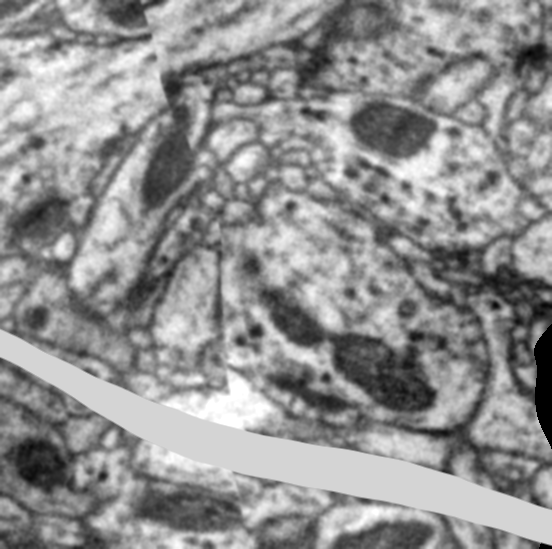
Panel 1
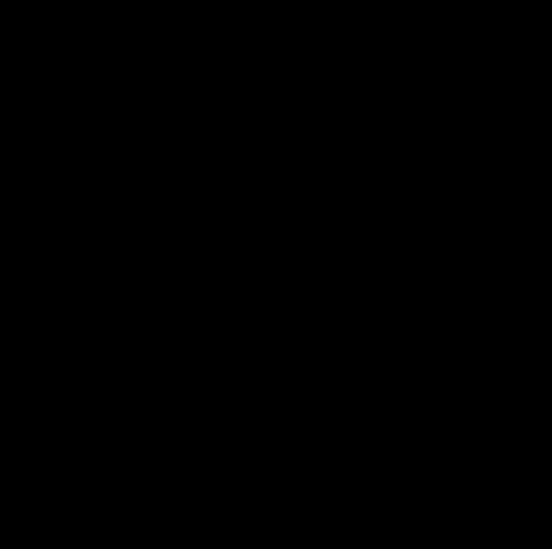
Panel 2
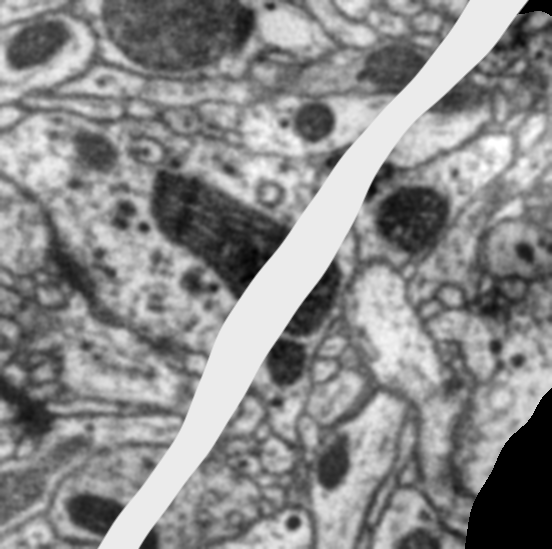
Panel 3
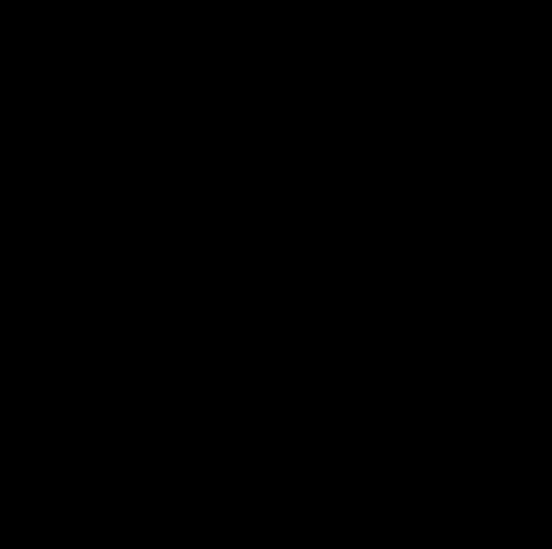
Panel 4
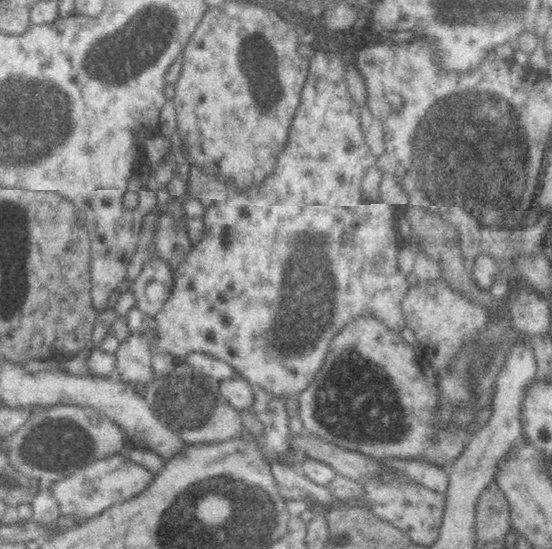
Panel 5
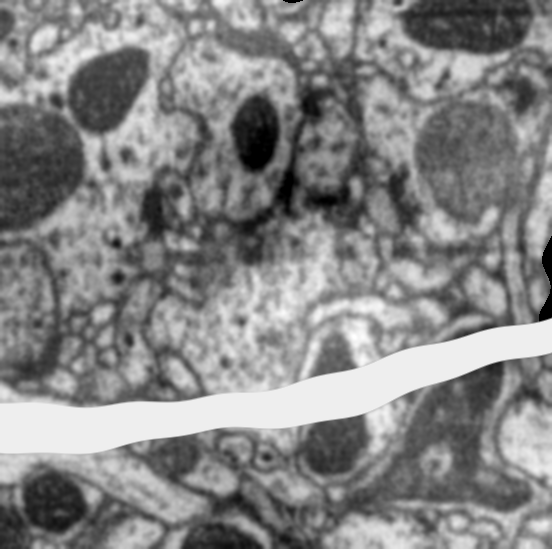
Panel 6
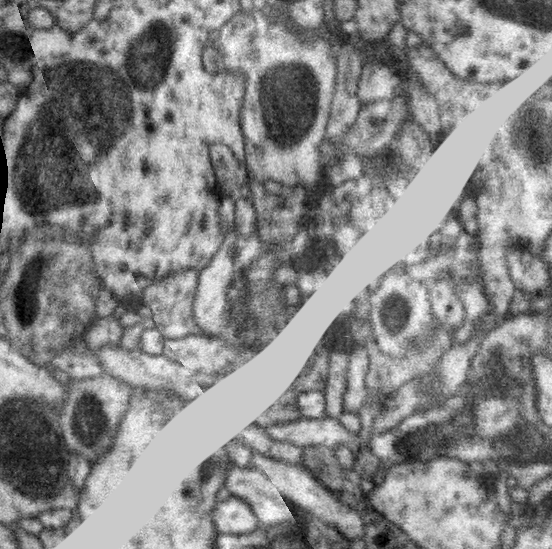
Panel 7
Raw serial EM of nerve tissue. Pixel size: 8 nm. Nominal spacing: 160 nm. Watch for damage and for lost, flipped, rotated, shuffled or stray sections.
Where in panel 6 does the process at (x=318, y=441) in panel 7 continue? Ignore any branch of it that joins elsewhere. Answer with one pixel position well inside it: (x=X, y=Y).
(x=295, y=491)

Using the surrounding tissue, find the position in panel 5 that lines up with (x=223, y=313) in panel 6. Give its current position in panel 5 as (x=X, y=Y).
(x=246, y=305)

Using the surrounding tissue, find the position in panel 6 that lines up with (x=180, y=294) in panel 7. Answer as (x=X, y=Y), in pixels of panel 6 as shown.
(x=140, y=341)

